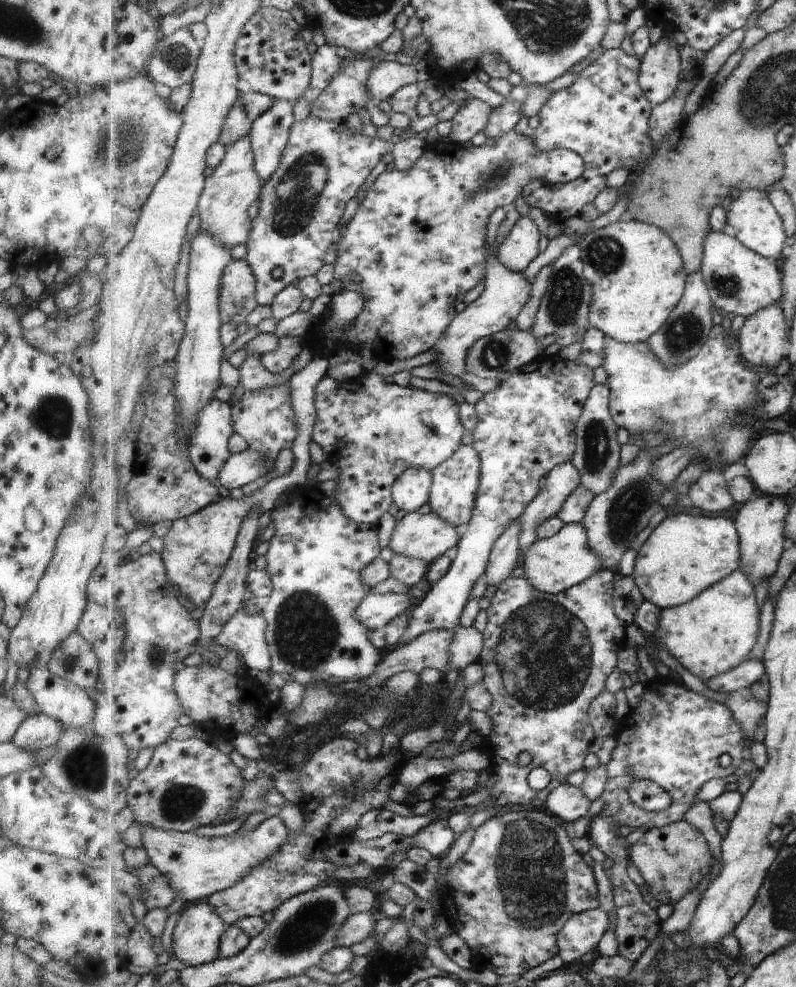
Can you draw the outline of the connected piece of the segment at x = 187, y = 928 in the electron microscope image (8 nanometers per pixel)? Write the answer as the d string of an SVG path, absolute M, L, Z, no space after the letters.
M207 901L187 905L180 912L172 935L173 957L180 960L185 968L212 963L220 958L220 944L229 926L217 914L216 908Z

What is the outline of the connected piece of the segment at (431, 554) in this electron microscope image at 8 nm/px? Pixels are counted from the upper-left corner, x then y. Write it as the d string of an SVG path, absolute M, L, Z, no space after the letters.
M415 511L407 513L396 522L390 537L389 547L394 554L419 559L430 565L439 557L449 553L453 554L462 533L463 530L445 522L438 514L433 512L421 514L421 512Z

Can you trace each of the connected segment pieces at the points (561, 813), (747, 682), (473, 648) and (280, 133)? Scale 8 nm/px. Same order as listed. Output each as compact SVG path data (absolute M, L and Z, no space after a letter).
M563 783L555 787L548 796L546 808L549 813L555 815L567 824L581 820L583 816L589 814L591 801L580 787L569 783Z
M746 660L736 669L720 674L719 677L710 678L705 684L711 690L718 693L732 693L744 688L750 688L766 673L766 666L763 661Z
M459 626L451 643L450 668L459 670L479 661L483 644L483 634L477 628Z
M275 99L257 120L252 122L250 137L256 169L263 184L279 168L283 151L296 123L295 102Z

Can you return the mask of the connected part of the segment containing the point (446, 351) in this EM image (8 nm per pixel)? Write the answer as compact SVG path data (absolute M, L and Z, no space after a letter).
M485 245L485 250L487 250L487 270L486 278L484 280L485 288L481 293L481 296L472 303L467 303L466 308L463 309L456 316L455 320L451 325L448 326L447 332L444 336L440 338L439 342L434 346L434 360L430 363L436 365L436 370L438 374L431 379L437 379L444 383L445 376L455 376L461 378L465 372L468 372L466 366L468 364L467 357L469 356L470 350L476 342L479 342L482 338L493 336L494 334L500 333L505 329L509 328L510 323L513 323L515 318L519 316L519 312L523 310L523 306L529 300L531 292L531 284L523 278L523 274L516 273L515 271L509 270L499 259L498 256L492 256L488 254L488 246Z

